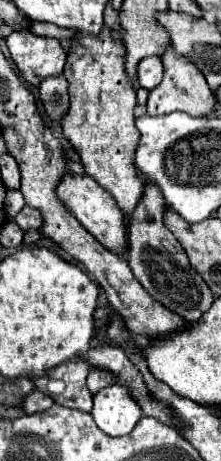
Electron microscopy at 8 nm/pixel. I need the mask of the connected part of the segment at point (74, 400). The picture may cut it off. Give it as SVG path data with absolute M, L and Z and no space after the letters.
M79 356L69 358L61 366L57 366L57 370L53 370L53 374L49 374L49 376L63 380L65 392L63 394L49 394L53 398L53 402L57 402L65 408L77 408L83 412L91 412L93 398L91 398L91 392L85 384L87 374L89 374L89 362L85 358L81 360Z

